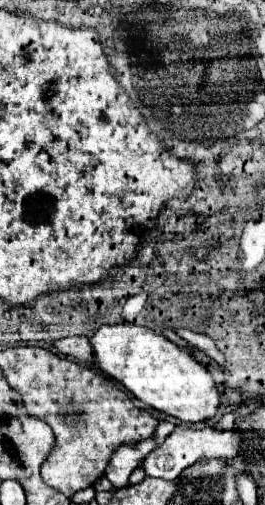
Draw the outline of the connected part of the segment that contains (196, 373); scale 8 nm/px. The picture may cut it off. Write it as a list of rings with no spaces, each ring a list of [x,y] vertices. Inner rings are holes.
[[[115,324],[101,326],[91,338],[91,346],[95,348],[95,364],[121,382],[143,404],[189,424],[215,416],[221,402],[209,370],[165,336],[143,326]]]

